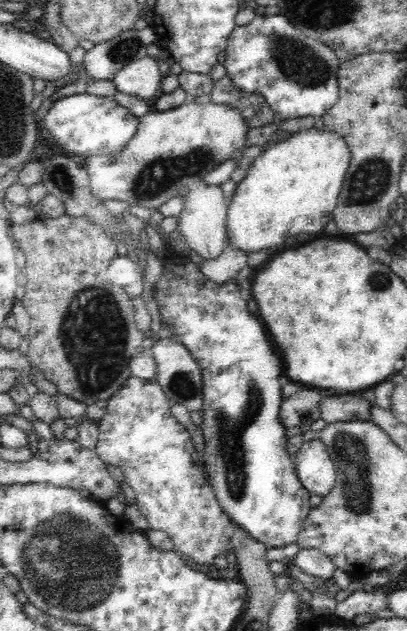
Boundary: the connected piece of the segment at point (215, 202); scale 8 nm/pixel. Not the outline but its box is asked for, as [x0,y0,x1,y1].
[177,182,228,260]

